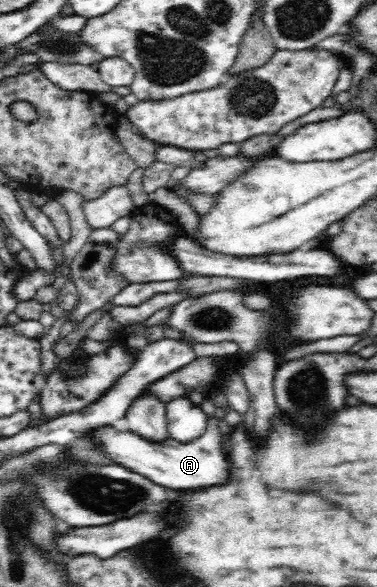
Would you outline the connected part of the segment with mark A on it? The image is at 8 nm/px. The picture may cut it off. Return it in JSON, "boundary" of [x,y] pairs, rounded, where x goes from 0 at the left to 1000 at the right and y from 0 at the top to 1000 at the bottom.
{"boundary":[[[576,717],[554,724],[544,741],[533,741],[523,751],[480,758],[459,748],[438,755],[395,755],[358,738],[326,738],[300,734],[297,726],[257,729],[231,738],[244,741],[255,758],[268,758],[279,772],[305,782],[310,789],[342,796],[358,806],[374,806],[395,813],[401,819],[464,833],[464,836],[501,836],[501,833],[544,833],[560,826],[597,826],[607,819],[607,785],[602,772],[592,765],[592,748],[576,727]]]}

